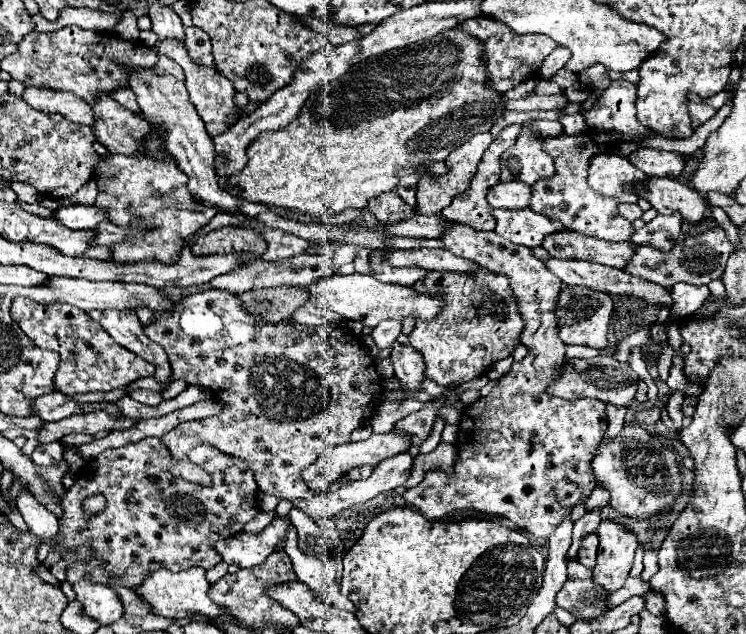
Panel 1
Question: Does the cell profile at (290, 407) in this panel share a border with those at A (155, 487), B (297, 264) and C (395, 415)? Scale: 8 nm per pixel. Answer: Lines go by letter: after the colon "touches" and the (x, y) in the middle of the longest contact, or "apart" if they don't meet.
A: touches (228, 455)
B: touches (225, 290)
C: touches (375, 409)

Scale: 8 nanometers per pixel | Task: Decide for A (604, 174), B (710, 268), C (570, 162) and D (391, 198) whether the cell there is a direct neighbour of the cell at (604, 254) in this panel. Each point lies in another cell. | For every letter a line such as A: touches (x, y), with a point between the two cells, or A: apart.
A: apart
B: touches (630, 258)
C: touches (595, 237)
D: apart

